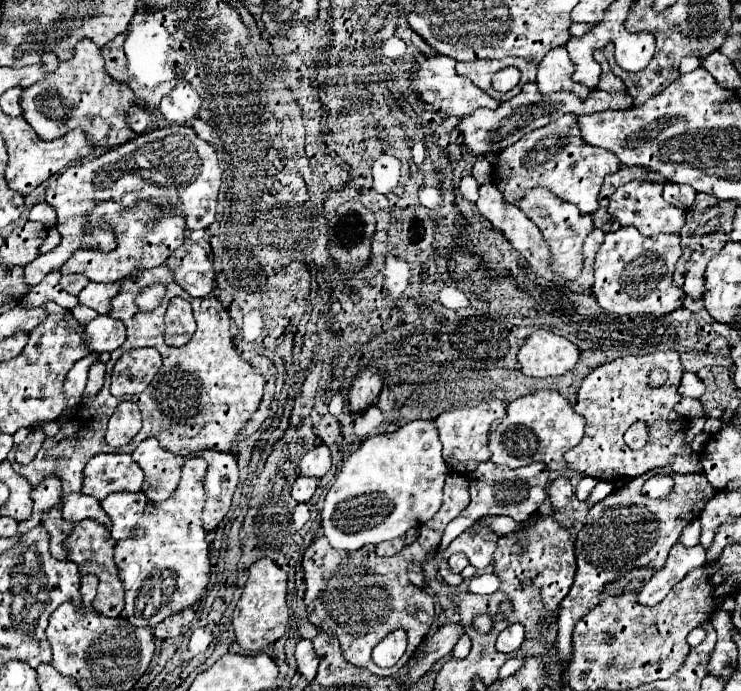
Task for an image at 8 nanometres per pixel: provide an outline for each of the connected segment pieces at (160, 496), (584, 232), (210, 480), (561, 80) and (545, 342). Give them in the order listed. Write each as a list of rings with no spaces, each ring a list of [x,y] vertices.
[[[146,438],[134,450],[132,460],[136,460],[144,470],[142,492],[148,500],[160,502],[172,496],[178,486],[178,472],[184,464],[184,458],[164,450],[156,438]]]
[[[536,188],[536,190],[528,190],[528,194],[520,200],[520,210],[540,228],[544,240],[550,246],[550,254],[552,254],[552,266],[554,266],[554,274],[562,274],[566,278],[578,276],[582,270],[582,244],[584,238],[594,230],[594,222],[590,216],[580,216],[580,212],[576,210],[576,206],[568,204],[568,202],[560,202],[552,192],[544,190],[544,188]]]
[[[204,450],[202,458],[208,462],[208,472],[204,480],[208,496],[204,506],[204,530],[210,532],[228,514],[240,472],[234,454],[218,454],[212,450]]]
[[[558,46],[558,48],[552,48],[544,56],[544,60],[538,64],[536,84],[538,84],[541,94],[570,90],[574,94],[580,94],[580,98],[586,98],[590,88],[574,82],[572,74],[574,74],[574,64],[572,64],[566,48]]]
[[[536,330],[518,352],[520,372],[534,378],[562,376],[576,366],[580,350],[564,336]]]

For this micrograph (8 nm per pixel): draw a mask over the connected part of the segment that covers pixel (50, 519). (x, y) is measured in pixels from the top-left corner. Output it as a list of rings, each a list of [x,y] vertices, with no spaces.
[[[56,506],[56,508],[52,508],[52,512],[44,514],[42,526],[50,534],[50,552],[52,552],[52,556],[58,558],[58,560],[66,560],[66,550],[64,550],[62,542],[70,534],[74,524],[72,522],[64,522],[62,510],[60,510],[60,506]]]

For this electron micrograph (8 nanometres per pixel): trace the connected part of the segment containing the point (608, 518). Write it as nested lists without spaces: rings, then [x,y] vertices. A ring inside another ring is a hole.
[[[670,467],[655,468],[648,471],[648,474],[632,478],[626,484],[626,488],[614,490],[610,496],[596,502],[588,510],[586,524],[576,536],[576,560],[578,560],[576,578],[568,596],[560,602],[556,610],[558,636],[554,646],[562,670],[566,670],[568,662],[572,660],[574,626],[600,602],[598,596],[602,594],[604,586],[626,576],[634,568],[662,570],[670,548],[678,542],[678,536],[682,534],[682,528],[700,516],[700,510],[712,496],[714,488],[704,476],[680,476],[674,474]],[[656,474],[670,475],[676,482],[674,490],[664,500],[648,500],[648,496],[640,492],[642,484]]]

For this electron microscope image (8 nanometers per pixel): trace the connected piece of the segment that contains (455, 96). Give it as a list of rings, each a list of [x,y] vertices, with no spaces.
[[[438,52],[428,54],[424,62],[414,64],[410,70],[410,88],[414,94],[418,94],[418,98],[426,104],[430,104],[434,110],[446,112],[450,116],[466,116],[472,114],[472,110],[476,108],[496,108],[498,102],[492,100],[484,90],[476,88],[472,82],[468,82],[466,78],[460,78],[454,70],[454,58],[450,56],[442,56]]]

